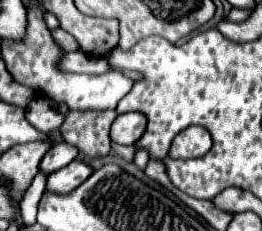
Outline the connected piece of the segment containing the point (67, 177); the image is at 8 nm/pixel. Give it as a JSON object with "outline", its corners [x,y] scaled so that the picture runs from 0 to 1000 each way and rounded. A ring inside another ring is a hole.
{"outline":[[[309,688],[271,697],[256,723],[202,740],[179,775],[179,818],[202,835],[263,835],[279,827],[294,801],[309,801],[340,758],[355,749],[355,723],[332,714]]]}

